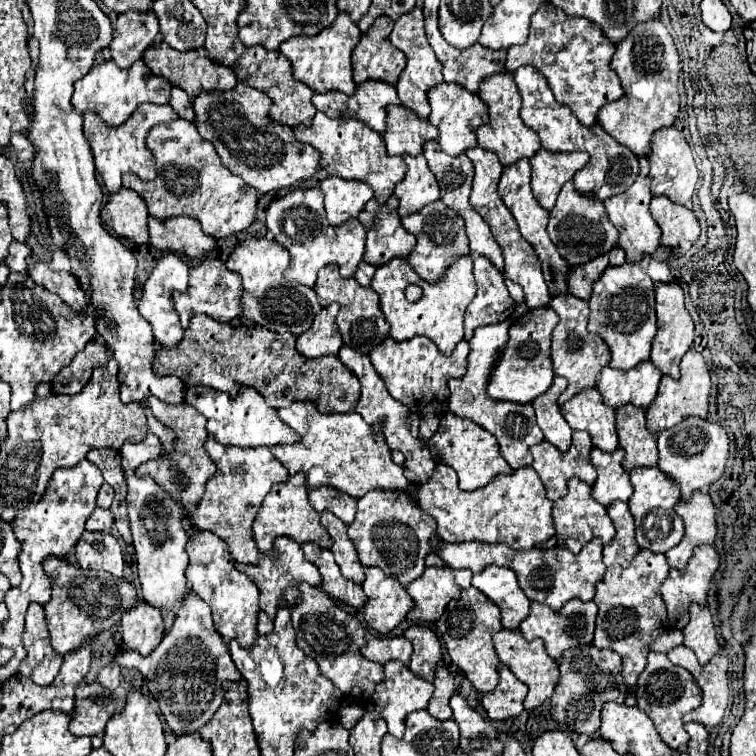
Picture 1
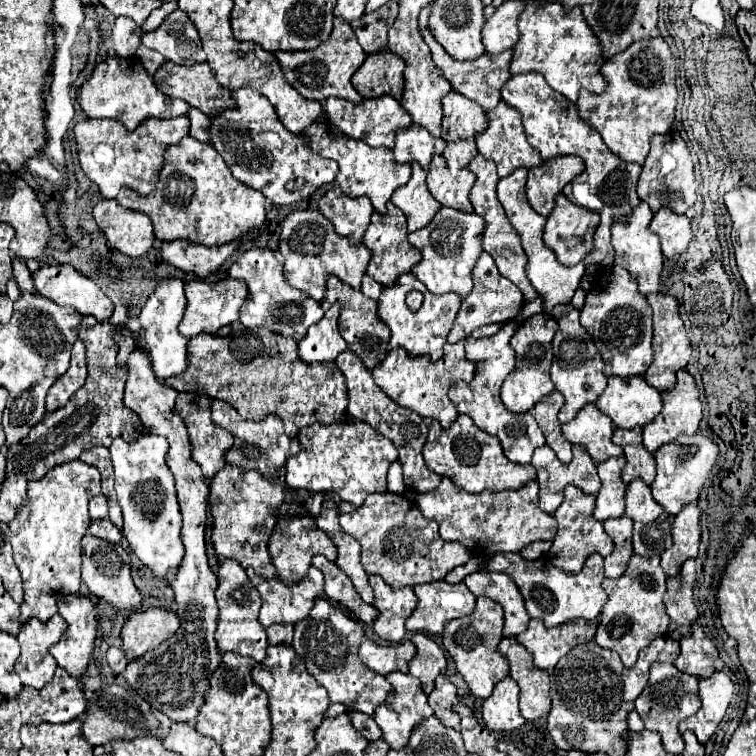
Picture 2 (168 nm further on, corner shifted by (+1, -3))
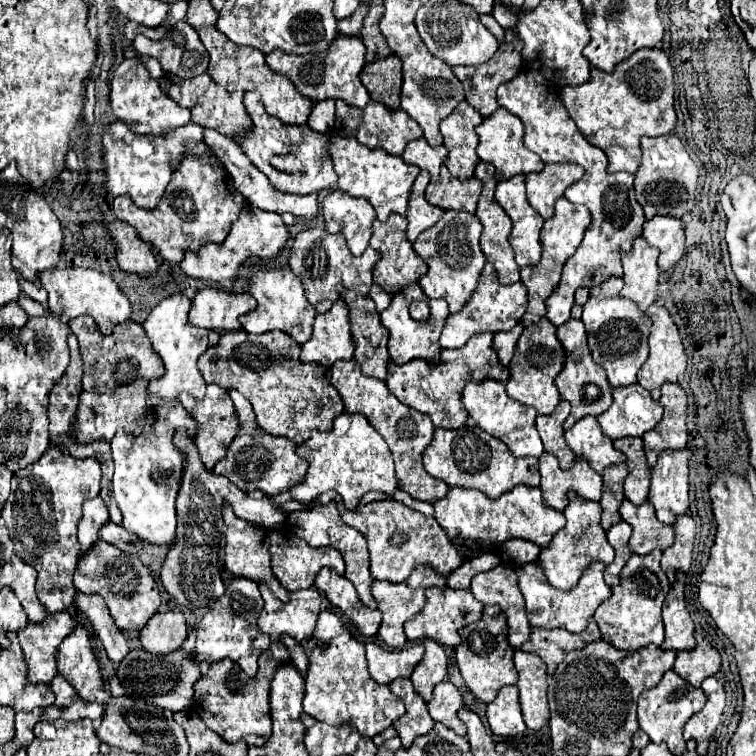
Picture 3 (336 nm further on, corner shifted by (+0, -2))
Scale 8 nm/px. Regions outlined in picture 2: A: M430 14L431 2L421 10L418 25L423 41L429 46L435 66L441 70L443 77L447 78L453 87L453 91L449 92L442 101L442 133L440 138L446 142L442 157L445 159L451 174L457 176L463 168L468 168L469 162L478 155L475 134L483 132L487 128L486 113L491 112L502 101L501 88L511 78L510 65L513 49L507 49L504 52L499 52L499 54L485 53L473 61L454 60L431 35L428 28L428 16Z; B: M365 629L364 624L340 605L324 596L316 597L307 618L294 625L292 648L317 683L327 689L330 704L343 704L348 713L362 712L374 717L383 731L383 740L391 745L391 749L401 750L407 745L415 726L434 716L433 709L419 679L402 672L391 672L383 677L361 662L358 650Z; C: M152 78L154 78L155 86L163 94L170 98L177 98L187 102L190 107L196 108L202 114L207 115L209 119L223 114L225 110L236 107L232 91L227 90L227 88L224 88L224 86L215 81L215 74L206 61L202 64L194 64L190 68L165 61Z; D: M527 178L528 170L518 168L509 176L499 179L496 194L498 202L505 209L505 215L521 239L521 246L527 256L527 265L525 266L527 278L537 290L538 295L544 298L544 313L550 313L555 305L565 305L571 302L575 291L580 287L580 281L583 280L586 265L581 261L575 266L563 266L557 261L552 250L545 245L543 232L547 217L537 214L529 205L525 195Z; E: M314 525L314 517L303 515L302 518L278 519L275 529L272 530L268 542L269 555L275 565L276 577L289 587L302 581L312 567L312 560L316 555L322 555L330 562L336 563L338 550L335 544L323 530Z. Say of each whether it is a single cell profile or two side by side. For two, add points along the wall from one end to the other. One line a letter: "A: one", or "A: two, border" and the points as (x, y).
A: two, border (453, 91), (458, 91), (472, 99), (486, 112)
B: two, border (383, 677), (391, 687), (391, 691), (385, 701), (374, 711), (374, 716)
C: one
D: one
E: one

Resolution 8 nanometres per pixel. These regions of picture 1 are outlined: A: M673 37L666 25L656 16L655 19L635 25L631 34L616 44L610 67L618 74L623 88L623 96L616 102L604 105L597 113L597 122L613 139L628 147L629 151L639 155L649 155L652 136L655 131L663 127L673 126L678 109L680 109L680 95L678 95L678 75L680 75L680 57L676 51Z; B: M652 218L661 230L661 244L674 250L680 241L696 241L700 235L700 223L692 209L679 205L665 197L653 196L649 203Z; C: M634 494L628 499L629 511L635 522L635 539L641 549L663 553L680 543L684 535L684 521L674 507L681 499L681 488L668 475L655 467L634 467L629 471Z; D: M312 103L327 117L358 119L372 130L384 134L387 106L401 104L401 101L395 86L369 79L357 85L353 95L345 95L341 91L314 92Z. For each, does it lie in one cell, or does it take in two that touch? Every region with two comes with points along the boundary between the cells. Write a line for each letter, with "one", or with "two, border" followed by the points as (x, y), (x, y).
A: one
B: one
C: one
D: one

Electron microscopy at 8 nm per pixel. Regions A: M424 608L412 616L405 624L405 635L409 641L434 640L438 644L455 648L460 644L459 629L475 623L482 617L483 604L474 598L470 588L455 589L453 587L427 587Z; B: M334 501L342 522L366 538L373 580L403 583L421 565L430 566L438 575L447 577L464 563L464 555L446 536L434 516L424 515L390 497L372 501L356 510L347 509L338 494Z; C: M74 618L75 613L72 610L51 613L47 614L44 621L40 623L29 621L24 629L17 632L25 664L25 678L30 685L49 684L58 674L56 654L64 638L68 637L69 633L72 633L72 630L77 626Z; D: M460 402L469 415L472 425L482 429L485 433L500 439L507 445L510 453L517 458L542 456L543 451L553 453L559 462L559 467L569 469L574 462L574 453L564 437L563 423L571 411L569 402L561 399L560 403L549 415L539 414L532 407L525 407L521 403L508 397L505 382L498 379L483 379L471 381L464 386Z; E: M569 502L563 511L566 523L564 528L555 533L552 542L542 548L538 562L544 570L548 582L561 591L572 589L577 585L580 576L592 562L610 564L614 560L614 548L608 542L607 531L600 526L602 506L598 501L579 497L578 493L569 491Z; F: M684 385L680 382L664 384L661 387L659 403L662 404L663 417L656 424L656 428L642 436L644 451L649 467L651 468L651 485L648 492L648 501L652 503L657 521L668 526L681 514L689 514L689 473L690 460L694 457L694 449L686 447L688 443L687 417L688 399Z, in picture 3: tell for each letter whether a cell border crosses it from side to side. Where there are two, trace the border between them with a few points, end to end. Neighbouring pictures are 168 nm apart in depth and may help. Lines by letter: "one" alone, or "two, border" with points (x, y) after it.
A: one
B: one
C: one
D: two, border (538, 413), (535, 417), (534, 426), (545, 449)
E: one
F: two, border (685, 447), (662, 450), (656, 456), (655, 463), (650, 467)

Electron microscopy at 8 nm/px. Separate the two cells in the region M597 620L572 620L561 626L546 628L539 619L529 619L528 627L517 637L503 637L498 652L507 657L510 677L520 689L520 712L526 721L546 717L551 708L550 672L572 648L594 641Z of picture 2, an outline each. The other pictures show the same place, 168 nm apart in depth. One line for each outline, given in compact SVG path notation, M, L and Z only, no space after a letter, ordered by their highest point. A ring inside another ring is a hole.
M529 619L528 627L516 637L516 641L531 653L535 667L551 672L572 648L594 641L597 626L596 619L578 619L546 628L539 619Z
M503 637L498 652L507 657L510 677L519 686L521 715L529 722L548 716L550 672L535 667L531 653L516 637Z

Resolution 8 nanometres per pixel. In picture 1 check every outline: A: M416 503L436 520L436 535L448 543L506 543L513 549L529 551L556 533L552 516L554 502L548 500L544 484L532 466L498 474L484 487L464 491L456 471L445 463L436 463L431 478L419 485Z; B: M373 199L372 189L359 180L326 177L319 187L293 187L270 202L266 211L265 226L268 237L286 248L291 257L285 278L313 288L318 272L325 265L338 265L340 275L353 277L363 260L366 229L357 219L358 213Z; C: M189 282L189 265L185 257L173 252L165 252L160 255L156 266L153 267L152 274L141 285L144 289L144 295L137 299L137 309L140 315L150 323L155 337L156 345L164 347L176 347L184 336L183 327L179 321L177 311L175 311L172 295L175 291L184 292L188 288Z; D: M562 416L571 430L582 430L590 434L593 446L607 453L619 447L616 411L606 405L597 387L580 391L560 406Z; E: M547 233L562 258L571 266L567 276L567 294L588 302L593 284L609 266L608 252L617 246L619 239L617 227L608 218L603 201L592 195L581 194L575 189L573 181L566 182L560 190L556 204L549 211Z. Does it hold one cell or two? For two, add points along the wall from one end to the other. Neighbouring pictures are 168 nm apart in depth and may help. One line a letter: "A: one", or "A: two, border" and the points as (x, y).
A: one
B: two, border (318, 188), (321, 190), (325, 216), (330, 223), (339, 225), (350, 217), (356, 218)
C: one
D: one
E: two, border (607, 254), (600, 254), (587, 262), (571, 267)

